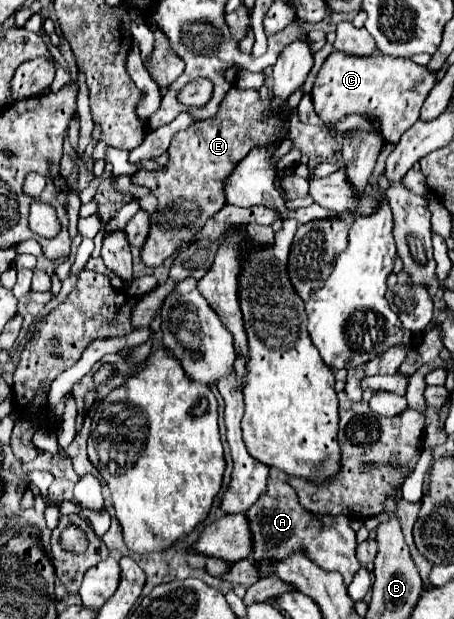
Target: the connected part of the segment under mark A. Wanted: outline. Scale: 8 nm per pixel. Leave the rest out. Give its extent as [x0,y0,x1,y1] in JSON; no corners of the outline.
[247,469,359,583]

